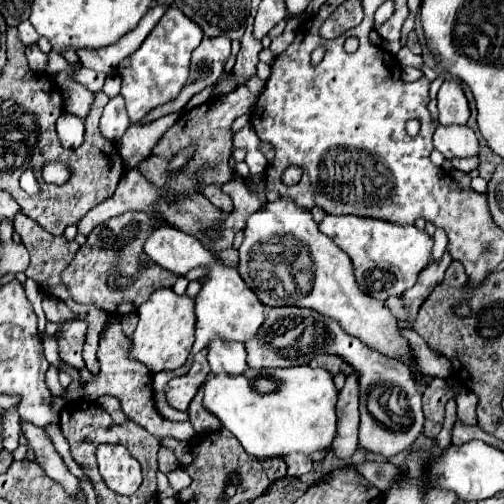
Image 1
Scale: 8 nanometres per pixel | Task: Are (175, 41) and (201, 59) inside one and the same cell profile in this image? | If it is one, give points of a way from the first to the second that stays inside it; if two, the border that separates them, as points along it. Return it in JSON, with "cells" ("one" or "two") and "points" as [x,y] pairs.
{"cells":"two","points":[[145,117],[158,107],[175,101],[176,97],[183,91],[184,85],[186,85],[190,78],[192,53],[205,36]]}

